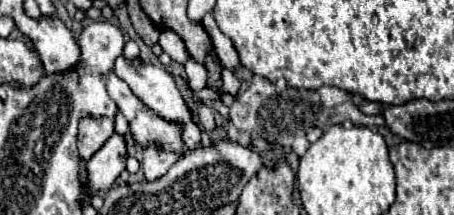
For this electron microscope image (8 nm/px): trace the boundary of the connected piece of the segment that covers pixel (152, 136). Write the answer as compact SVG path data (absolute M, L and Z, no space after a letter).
M114 72L106 74L106 90L110 98L124 112L130 132L138 140L140 146L148 146L150 142L158 142L168 150L180 150L182 140L178 134L178 126L170 126L170 122L162 122L134 92L122 82Z

